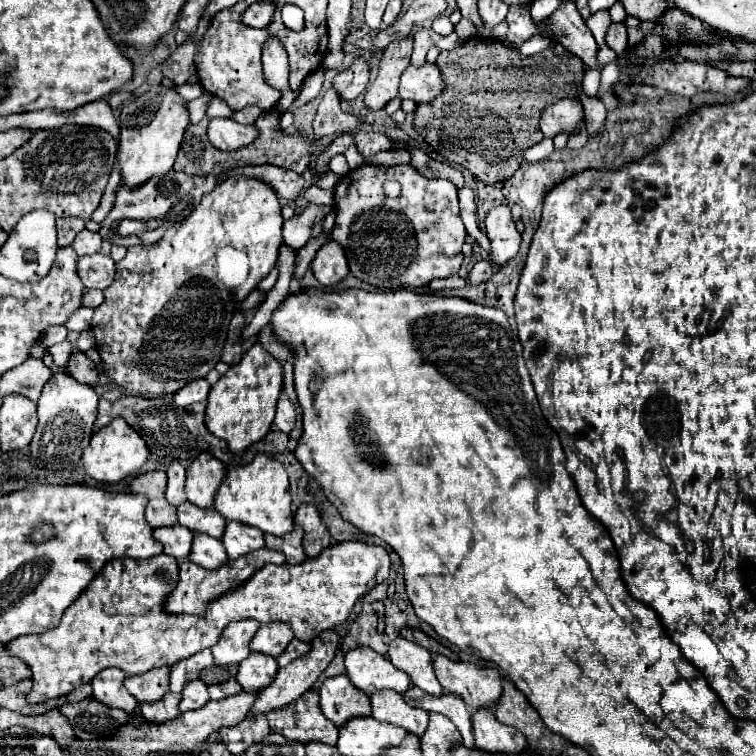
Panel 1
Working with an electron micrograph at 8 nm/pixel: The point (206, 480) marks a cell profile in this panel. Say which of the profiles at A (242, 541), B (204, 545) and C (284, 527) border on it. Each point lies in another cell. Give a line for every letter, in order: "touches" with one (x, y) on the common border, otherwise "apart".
A: apart
B: apart
C: touches (219, 486)

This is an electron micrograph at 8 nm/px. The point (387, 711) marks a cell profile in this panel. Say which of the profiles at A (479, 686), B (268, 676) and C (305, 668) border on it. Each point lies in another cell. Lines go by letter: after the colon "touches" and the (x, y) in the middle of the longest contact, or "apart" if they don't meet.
A: apart
B: apart
C: apart

